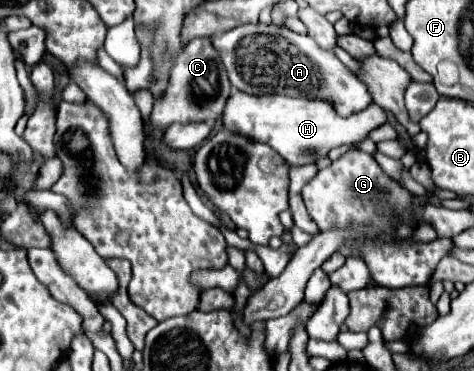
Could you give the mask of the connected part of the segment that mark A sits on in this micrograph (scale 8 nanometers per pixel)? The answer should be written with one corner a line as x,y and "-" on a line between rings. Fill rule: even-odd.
241,24
229,32
211,36
211,44
221,54
221,60
229,72
231,84
247,94
285,94
285,96
305,96
305,98
325,98
335,104
339,116
351,116
371,104
371,96
363,82
329,50
315,44
313,38
297,34
289,28
275,24

